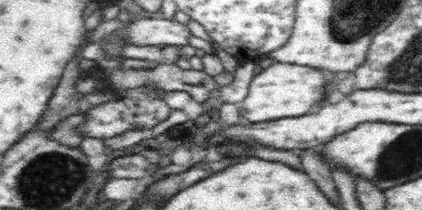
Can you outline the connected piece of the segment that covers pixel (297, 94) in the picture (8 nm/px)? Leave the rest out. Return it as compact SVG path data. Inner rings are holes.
M271 64L252 77L239 113L249 124L261 124L311 113L319 108L319 101L323 99L323 85L326 85L330 76L332 75L323 73L323 77L319 77L319 73L307 73L307 69L299 69L293 64Z

